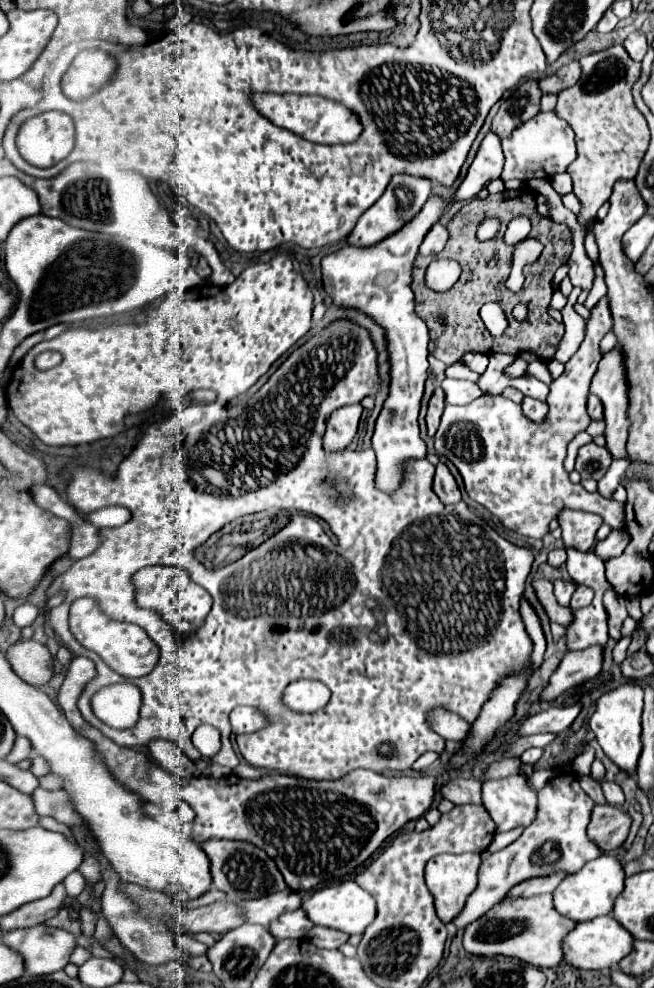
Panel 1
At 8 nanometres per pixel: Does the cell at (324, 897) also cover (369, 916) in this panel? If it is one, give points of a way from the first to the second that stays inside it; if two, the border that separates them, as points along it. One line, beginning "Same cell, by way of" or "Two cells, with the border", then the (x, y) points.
Same cell, by way of (347, 911)

